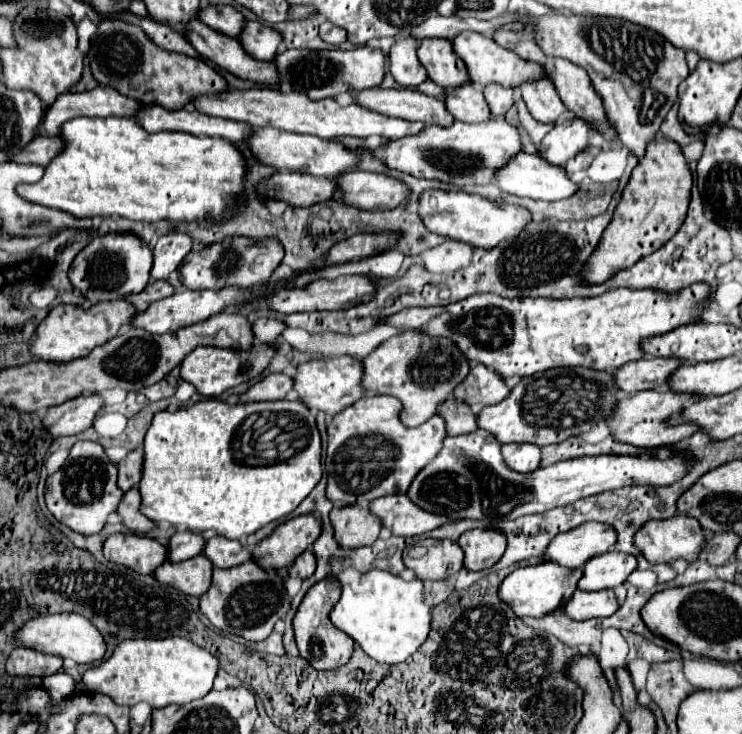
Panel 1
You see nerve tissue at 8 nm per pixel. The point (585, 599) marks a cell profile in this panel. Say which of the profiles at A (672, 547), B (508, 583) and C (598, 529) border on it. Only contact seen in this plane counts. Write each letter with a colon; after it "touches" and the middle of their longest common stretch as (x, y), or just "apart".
A: apart
B: touches (568, 597)
C: apart

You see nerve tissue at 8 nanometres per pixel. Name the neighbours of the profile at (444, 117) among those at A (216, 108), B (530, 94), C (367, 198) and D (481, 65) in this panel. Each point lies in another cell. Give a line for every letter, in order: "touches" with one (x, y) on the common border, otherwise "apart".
A: touches (390, 115)
B: apart
C: apart
D: apart

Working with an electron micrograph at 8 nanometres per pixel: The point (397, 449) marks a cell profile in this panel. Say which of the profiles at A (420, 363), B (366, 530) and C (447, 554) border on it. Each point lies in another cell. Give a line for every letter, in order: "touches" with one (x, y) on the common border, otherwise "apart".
A: touches (400, 409)
B: touches (351, 504)
C: apart

